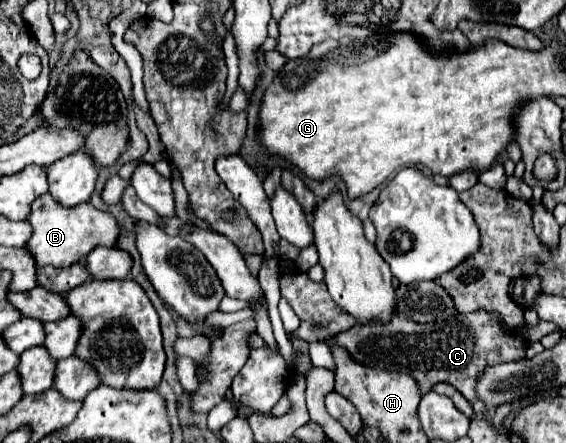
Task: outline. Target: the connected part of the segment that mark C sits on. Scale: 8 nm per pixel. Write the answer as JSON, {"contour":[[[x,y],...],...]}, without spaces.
{"contour":[[[395,309],[391,321],[371,321],[371,325],[355,325],[327,343],[335,341],[349,349],[349,353],[367,367],[411,373],[417,379],[421,393],[427,393],[427,389],[441,381],[453,385],[473,405],[475,415],[487,413],[485,403],[475,391],[483,369],[505,361],[523,361],[525,349],[529,345],[515,331],[505,331],[505,323],[497,313],[485,309],[477,309],[467,315],[459,313],[443,323],[415,323]]]}

